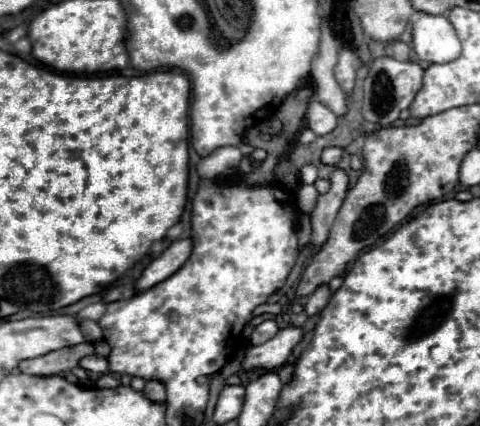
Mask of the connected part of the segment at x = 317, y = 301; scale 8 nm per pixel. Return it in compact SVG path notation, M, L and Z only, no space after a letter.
M321 285L321 287L309 297L309 303L311 303L313 307L317 307L317 311L321 311L321 309L327 305L329 297L331 297L331 289L329 289L329 285Z

